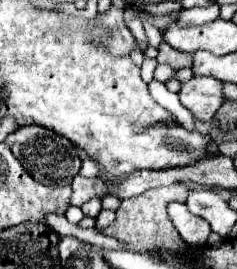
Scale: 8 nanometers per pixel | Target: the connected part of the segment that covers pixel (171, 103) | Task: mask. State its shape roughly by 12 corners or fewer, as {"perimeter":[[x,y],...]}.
{"perimeter":[[158,80],[148,84],[152,98],[186,130],[196,130],[194,116]]}

